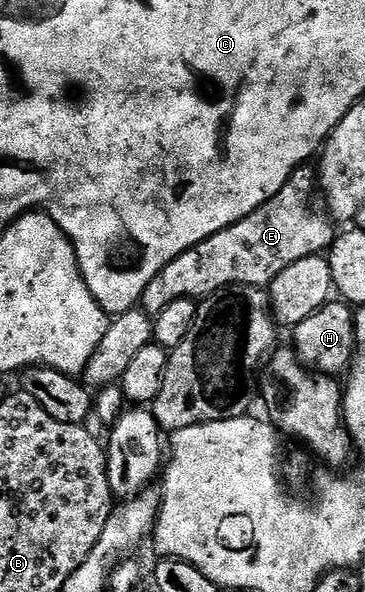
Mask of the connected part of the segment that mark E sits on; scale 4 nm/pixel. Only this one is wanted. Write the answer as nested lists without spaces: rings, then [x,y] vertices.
[[[304,166],[295,169],[289,182],[265,206],[261,206],[253,214],[249,214],[241,222],[205,238],[197,246],[185,250],[177,258],[170,260],[162,270],[145,286],[141,308],[148,317],[154,318],[169,306],[169,302],[177,302],[188,298],[206,298],[217,290],[228,288],[231,284],[252,284],[258,288],[269,286],[281,270],[293,266],[293,262],[301,262],[301,258],[318,256],[326,253],[337,235],[336,221],[332,220],[326,207],[321,203],[319,174],[314,167]]]

